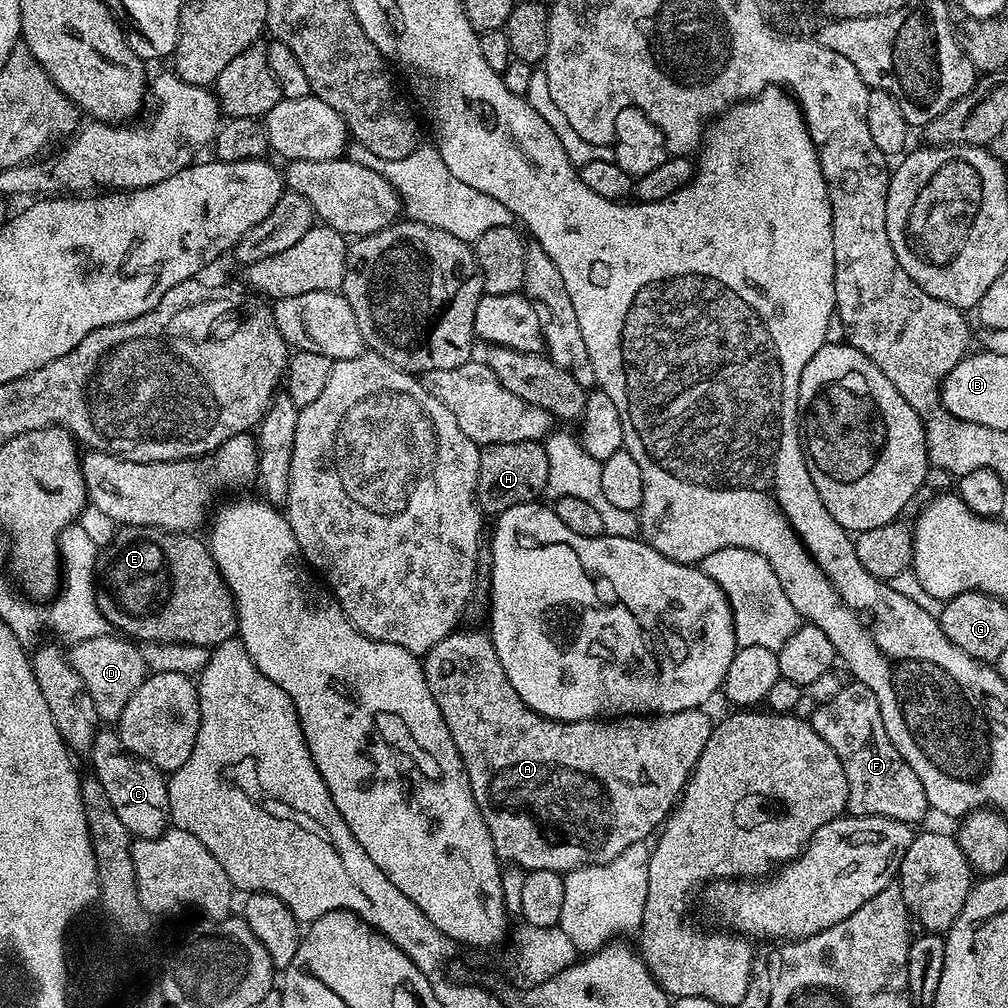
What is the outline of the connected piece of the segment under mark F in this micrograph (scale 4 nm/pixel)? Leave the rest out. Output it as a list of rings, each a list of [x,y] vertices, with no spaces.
[[[848,682],[845,688],[838,689],[825,704],[813,710],[810,723],[842,762],[848,783],[847,815],[881,816],[909,826],[916,826],[924,815],[929,815],[926,790],[922,790],[918,774],[910,770],[894,742],[890,742],[886,726],[882,726],[878,698],[865,684]]]

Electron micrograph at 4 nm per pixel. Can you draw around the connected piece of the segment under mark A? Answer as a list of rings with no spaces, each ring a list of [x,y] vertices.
[[[454,631],[446,638],[442,638],[442,642],[438,642],[438,646],[431,648],[423,657],[422,663],[426,682],[430,686],[430,694],[434,694],[434,702],[438,702],[438,710],[442,710],[442,718],[450,730],[450,738],[454,738],[454,746],[464,763],[464,773],[468,779],[472,797],[486,822],[486,830],[490,830],[494,850],[505,865],[517,864],[518,867],[524,868],[525,873],[534,870],[554,870],[561,874],[567,874],[575,868],[581,868],[587,864],[610,862],[614,858],[618,858],[618,854],[622,854],[622,850],[626,850],[632,844],[647,841],[649,839],[647,836],[651,837],[663,825],[680,793],[684,791],[684,785],[692,775],[692,767],[698,762],[714,727],[714,720],[704,713],[703,707],[681,712],[579,720],[578,722],[548,720],[544,716],[539,716],[534,710],[530,710],[526,706],[526,702],[522,702],[522,698],[518,698],[518,690],[514,690],[514,686],[510,686],[510,678],[506,678],[506,670],[502,670],[502,662],[498,662],[498,654],[492,645],[492,637],[487,631]]]

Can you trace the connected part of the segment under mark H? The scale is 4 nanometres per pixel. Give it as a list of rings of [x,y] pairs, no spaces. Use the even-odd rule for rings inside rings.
[[[527,440],[487,445],[480,453],[476,502],[485,513],[499,514],[510,506],[539,501],[545,495],[548,469],[543,443]]]

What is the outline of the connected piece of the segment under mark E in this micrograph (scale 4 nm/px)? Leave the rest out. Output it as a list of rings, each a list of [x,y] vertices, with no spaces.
[[[124,526],[108,545],[99,549],[96,558],[96,601],[109,629],[133,641],[157,640],[160,644],[193,644],[211,650],[233,639],[236,630],[236,604],[230,590],[199,535],[190,532],[167,532],[150,526]]]

